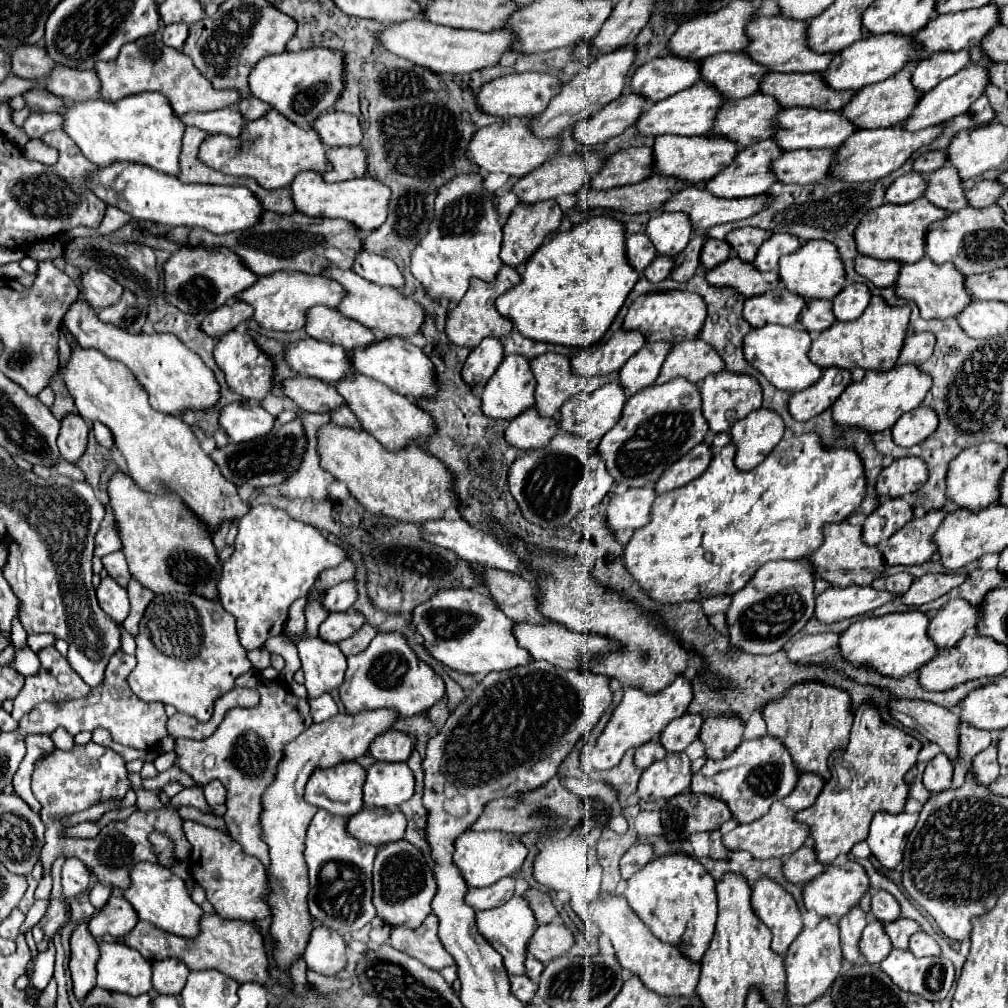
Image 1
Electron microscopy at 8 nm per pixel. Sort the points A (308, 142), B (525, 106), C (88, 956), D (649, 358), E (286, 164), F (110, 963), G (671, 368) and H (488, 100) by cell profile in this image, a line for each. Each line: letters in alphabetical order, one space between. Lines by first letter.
A E
B H
C
D
F
G

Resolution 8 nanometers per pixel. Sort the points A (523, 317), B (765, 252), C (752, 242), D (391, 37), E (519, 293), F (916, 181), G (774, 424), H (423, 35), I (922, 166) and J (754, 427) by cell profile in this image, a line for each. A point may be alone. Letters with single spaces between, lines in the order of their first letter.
A E
B
C
D H
F
G J
I

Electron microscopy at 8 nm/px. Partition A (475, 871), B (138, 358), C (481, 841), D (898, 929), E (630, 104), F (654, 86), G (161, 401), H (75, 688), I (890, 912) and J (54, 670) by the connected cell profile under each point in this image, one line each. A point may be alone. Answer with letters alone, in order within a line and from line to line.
A C
B G
D
E
F
H J
I

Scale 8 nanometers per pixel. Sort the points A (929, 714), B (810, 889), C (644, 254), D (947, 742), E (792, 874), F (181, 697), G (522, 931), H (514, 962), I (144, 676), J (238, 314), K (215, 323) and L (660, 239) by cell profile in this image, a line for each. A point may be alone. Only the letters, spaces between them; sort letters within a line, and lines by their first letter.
A D
B
C
E
F I
G H
J K
L

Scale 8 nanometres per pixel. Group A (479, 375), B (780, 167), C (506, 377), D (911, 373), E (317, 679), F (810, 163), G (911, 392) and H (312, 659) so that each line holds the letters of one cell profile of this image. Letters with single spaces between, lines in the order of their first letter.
A
B F
C
D G
E H

